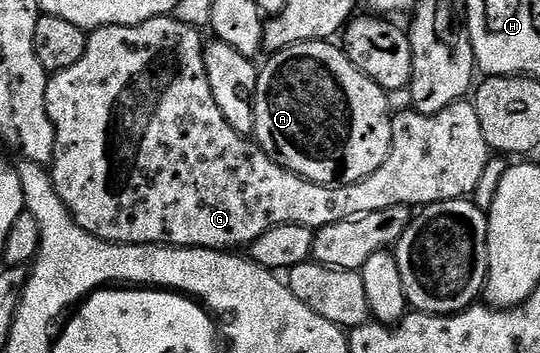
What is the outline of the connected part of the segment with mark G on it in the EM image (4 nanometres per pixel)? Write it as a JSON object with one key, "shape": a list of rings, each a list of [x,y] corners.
{"shape":[[[174,16],[145,20],[136,26],[98,26],[96,30],[88,33],[85,56],[81,56],[81,60],[77,60],[73,68],[56,70],[48,77],[45,100],[55,133],[55,156],[50,167],[51,183],[55,186],[57,196],[61,196],[65,208],[71,214],[71,219],[94,238],[100,238],[102,242],[116,242],[118,246],[173,246],[239,252],[242,251],[242,246],[243,249],[250,247],[252,242],[265,236],[265,232],[269,232],[274,226],[304,226],[317,231],[329,224],[381,212],[381,208],[394,206],[422,208],[435,202],[467,198],[477,188],[477,182],[489,159],[489,147],[485,140],[485,132],[481,132],[481,120],[477,120],[474,105],[467,100],[455,102],[449,108],[445,108],[445,112],[436,114],[418,114],[413,109],[396,113],[391,120],[393,140],[385,164],[381,164],[381,168],[377,168],[377,172],[373,172],[367,178],[348,186],[319,186],[316,182],[310,182],[308,178],[299,177],[292,170],[286,170],[284,166],[278,166],[250,137],[229,128],[229,120],[221,116],[221,108],[217,108],[217,100],[213,100],[213,92],[209,92],[209,76],[205,76],[203,55],[205,38],[199,34],[202,33],[196,27],[178,22]]]}

